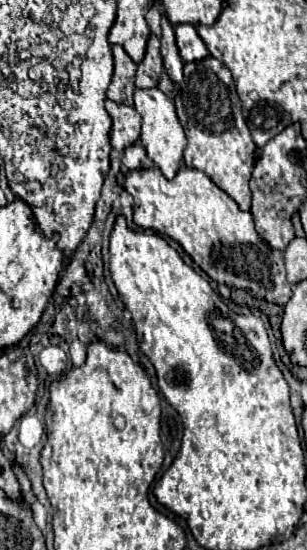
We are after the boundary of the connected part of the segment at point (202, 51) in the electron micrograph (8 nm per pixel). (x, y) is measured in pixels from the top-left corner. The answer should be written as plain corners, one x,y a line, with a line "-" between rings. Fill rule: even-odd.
189,23
175,25
175,37
177,37
177,47
181,53
181,59
185,63
199,61
209,55
205,43
201,41
201,37
195,31
195,25
189,25

